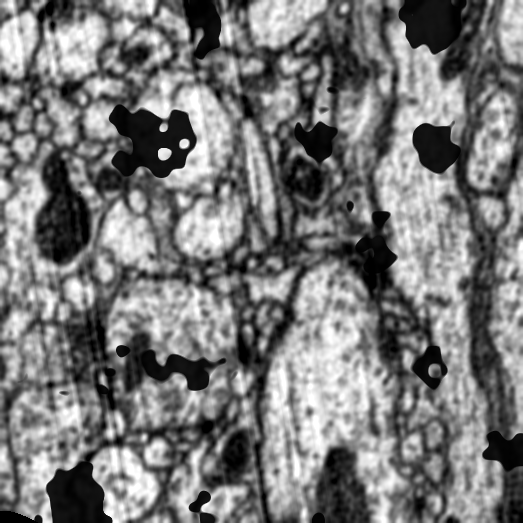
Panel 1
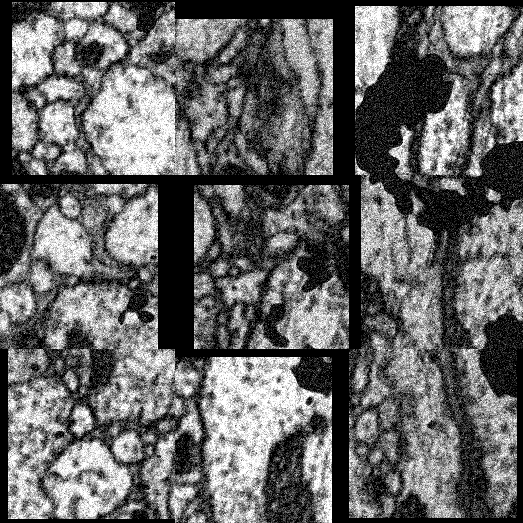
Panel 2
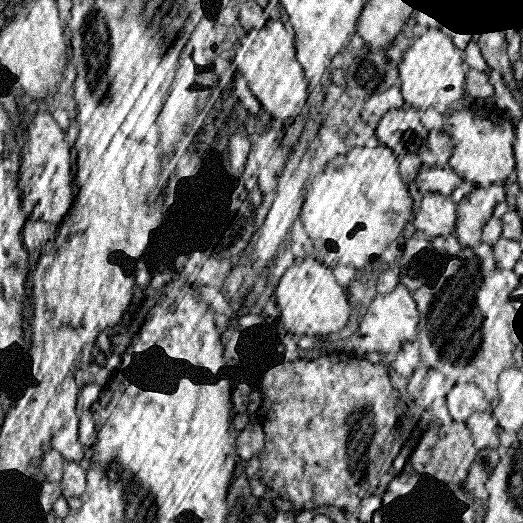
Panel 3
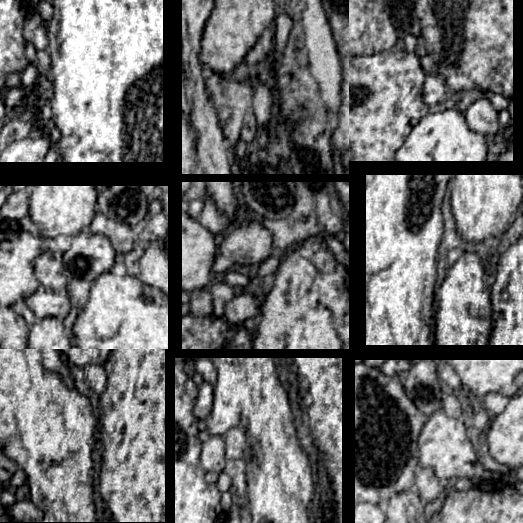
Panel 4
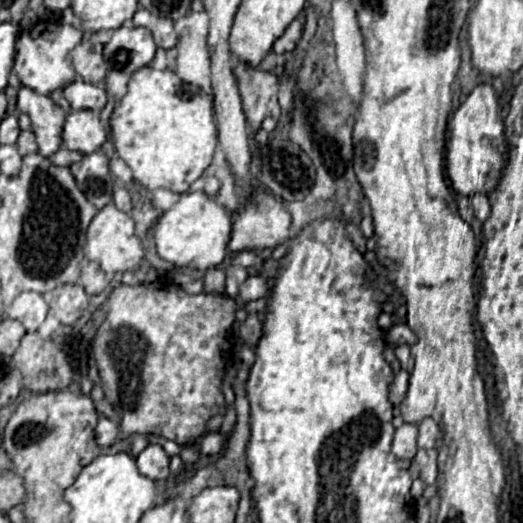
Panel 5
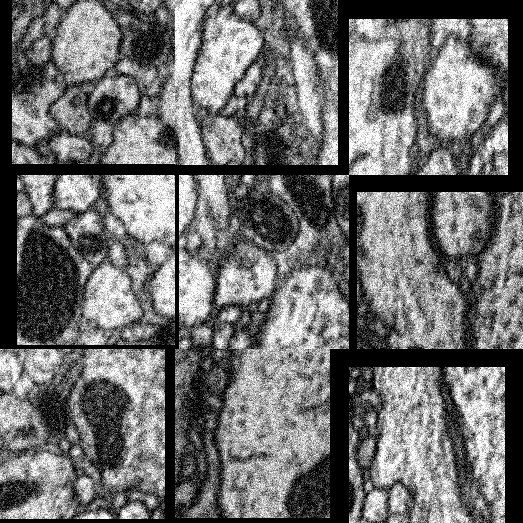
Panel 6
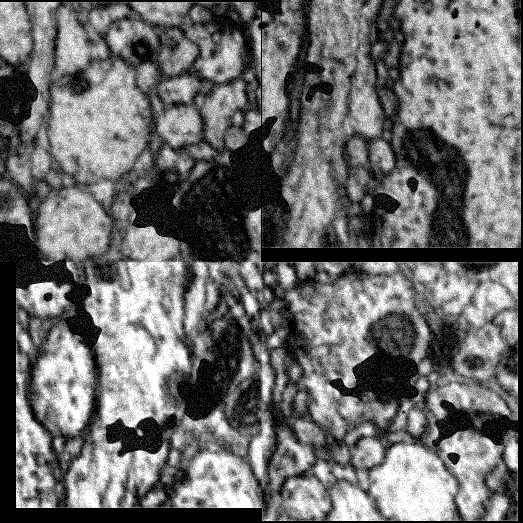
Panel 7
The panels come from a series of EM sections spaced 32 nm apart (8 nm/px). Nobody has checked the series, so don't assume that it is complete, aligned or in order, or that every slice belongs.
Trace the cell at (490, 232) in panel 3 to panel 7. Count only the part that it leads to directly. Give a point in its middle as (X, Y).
(236, 139)

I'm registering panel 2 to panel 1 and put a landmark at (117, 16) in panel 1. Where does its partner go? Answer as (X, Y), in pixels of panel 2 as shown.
(69, 17)

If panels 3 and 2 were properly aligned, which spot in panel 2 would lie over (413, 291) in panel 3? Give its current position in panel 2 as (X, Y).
(42, 210)

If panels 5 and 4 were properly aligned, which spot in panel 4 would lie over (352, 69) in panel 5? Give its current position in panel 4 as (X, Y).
(326, 75)

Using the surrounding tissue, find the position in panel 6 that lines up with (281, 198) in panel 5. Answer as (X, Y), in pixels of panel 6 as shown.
(265, 251)

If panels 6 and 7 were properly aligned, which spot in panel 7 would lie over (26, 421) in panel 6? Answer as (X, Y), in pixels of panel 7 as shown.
(470, 350)

